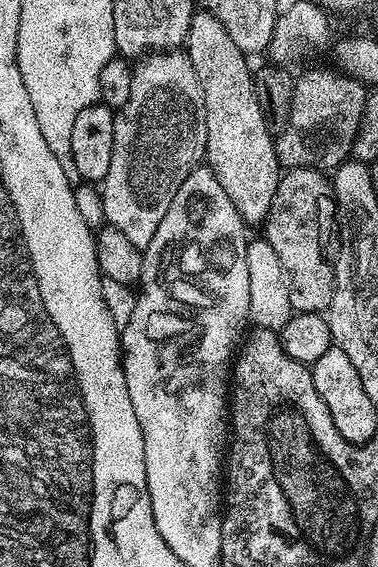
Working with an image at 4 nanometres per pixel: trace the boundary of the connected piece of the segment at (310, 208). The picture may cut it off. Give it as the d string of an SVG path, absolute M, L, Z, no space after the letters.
M287 169L278 179L276 196L264 223L264 237L280 256L290 291L291 311L317 314L330 308L334 291L334 264L330 242L336 238L336 211L331 179L320 170Z

